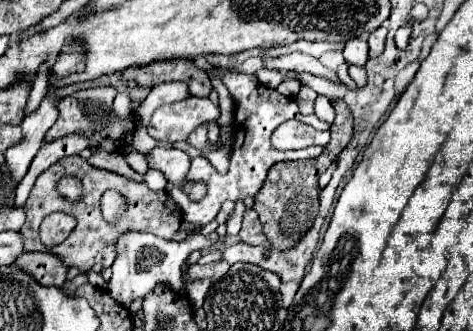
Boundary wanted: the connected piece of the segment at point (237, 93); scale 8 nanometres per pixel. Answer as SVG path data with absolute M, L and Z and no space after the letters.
M226 73L222 81L228 87L228 91L230 91L230 95L234 97L234 103L236 103L236 111L234 111L234 145L232 145L230 171L226 175L220 175L210 163L206 163L204 157L194 157L192 167L186 175L186 181L202 181L206 185L206 189L208 189L206 197L200 199L200 201L192 201L180 185L172 185L172 183L166 185L166 191L182 207L184 219L200 223L200 225L206 225L208 221L212 221L218 215L218 211L220 211L220 207L226 199L238 201L238 199L254 197L258 193L258 189L264 185L266 175L268 175L272 165L276 165L280 161L318 157L322 153L322 147L308 147L308 149L302 149L302 151L278 151L278 149L272 147L270 137L272 137L274 129L278 125L282 125L284 121L288 121L288 119L300 117L300 111L298 111L298 105L296 105L294 99L284 97L278 91L260 85L256 81L256 75Z

